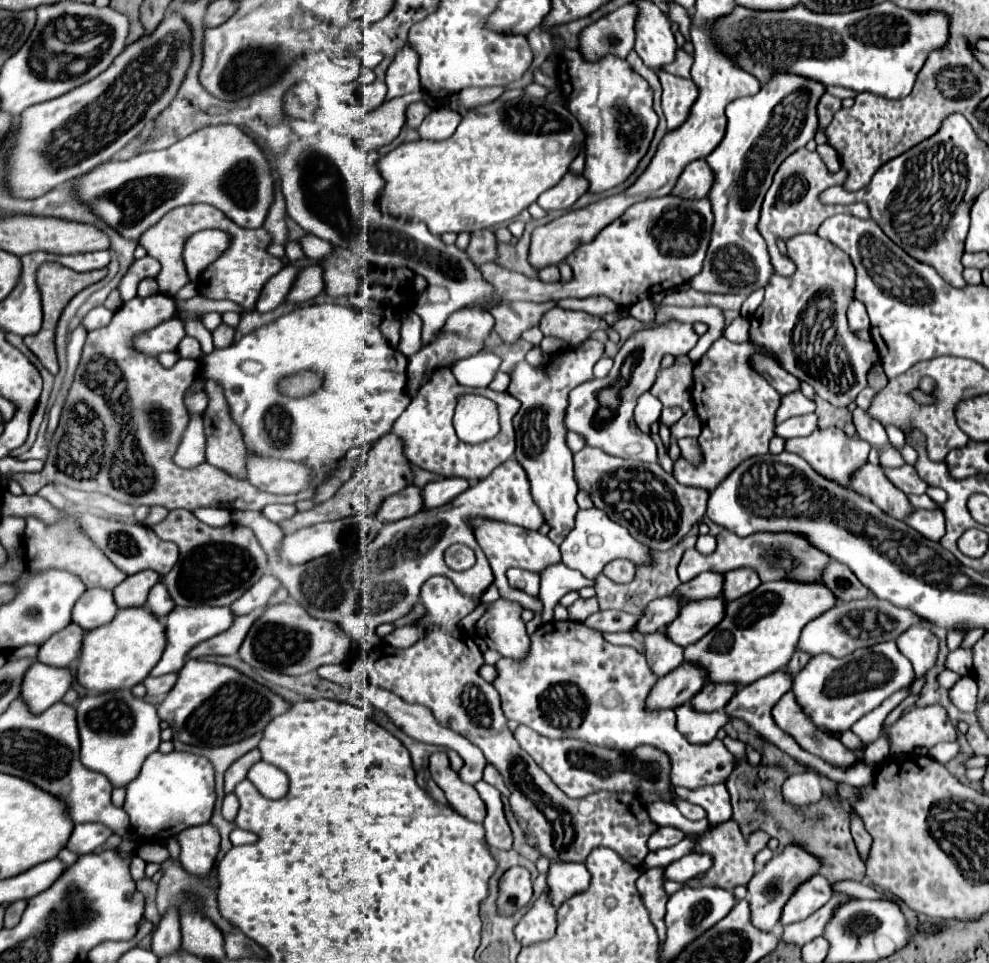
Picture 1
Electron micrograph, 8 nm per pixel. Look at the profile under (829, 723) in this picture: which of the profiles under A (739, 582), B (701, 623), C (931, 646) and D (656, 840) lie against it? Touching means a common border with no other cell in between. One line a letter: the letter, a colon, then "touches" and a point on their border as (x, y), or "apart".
A: apart
B: apart
C: touches (906, 658)
D: apart

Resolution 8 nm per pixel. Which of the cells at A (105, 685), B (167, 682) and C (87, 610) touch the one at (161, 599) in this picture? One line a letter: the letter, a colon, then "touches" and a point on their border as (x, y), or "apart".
A: touches (152, 613)
B: apart
C: apart

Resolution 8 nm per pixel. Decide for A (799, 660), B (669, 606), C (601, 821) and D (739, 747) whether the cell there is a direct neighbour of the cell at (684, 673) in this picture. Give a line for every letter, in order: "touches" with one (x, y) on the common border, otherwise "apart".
A: apart
B: apart
C: apart
D: apart

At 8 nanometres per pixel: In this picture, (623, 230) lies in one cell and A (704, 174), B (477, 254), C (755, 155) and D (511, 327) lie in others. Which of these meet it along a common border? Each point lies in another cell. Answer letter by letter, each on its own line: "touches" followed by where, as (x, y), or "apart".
A: touches (687, 198)
B: touches (485, 262)
C: touches (709, 240)
D: touches (525, 300)

